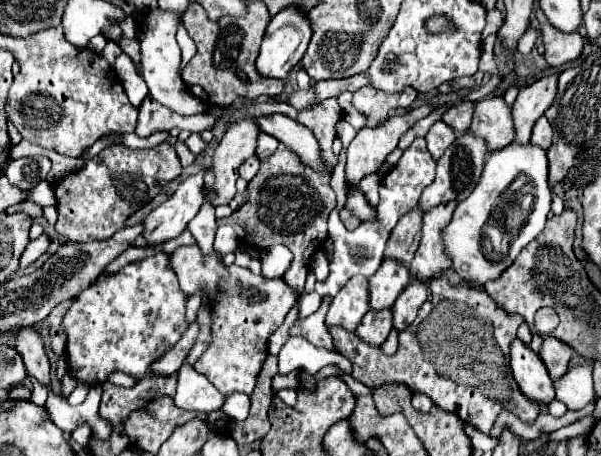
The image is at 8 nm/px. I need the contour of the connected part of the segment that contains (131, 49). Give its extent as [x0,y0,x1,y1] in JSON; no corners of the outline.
[118,36,138,68]

